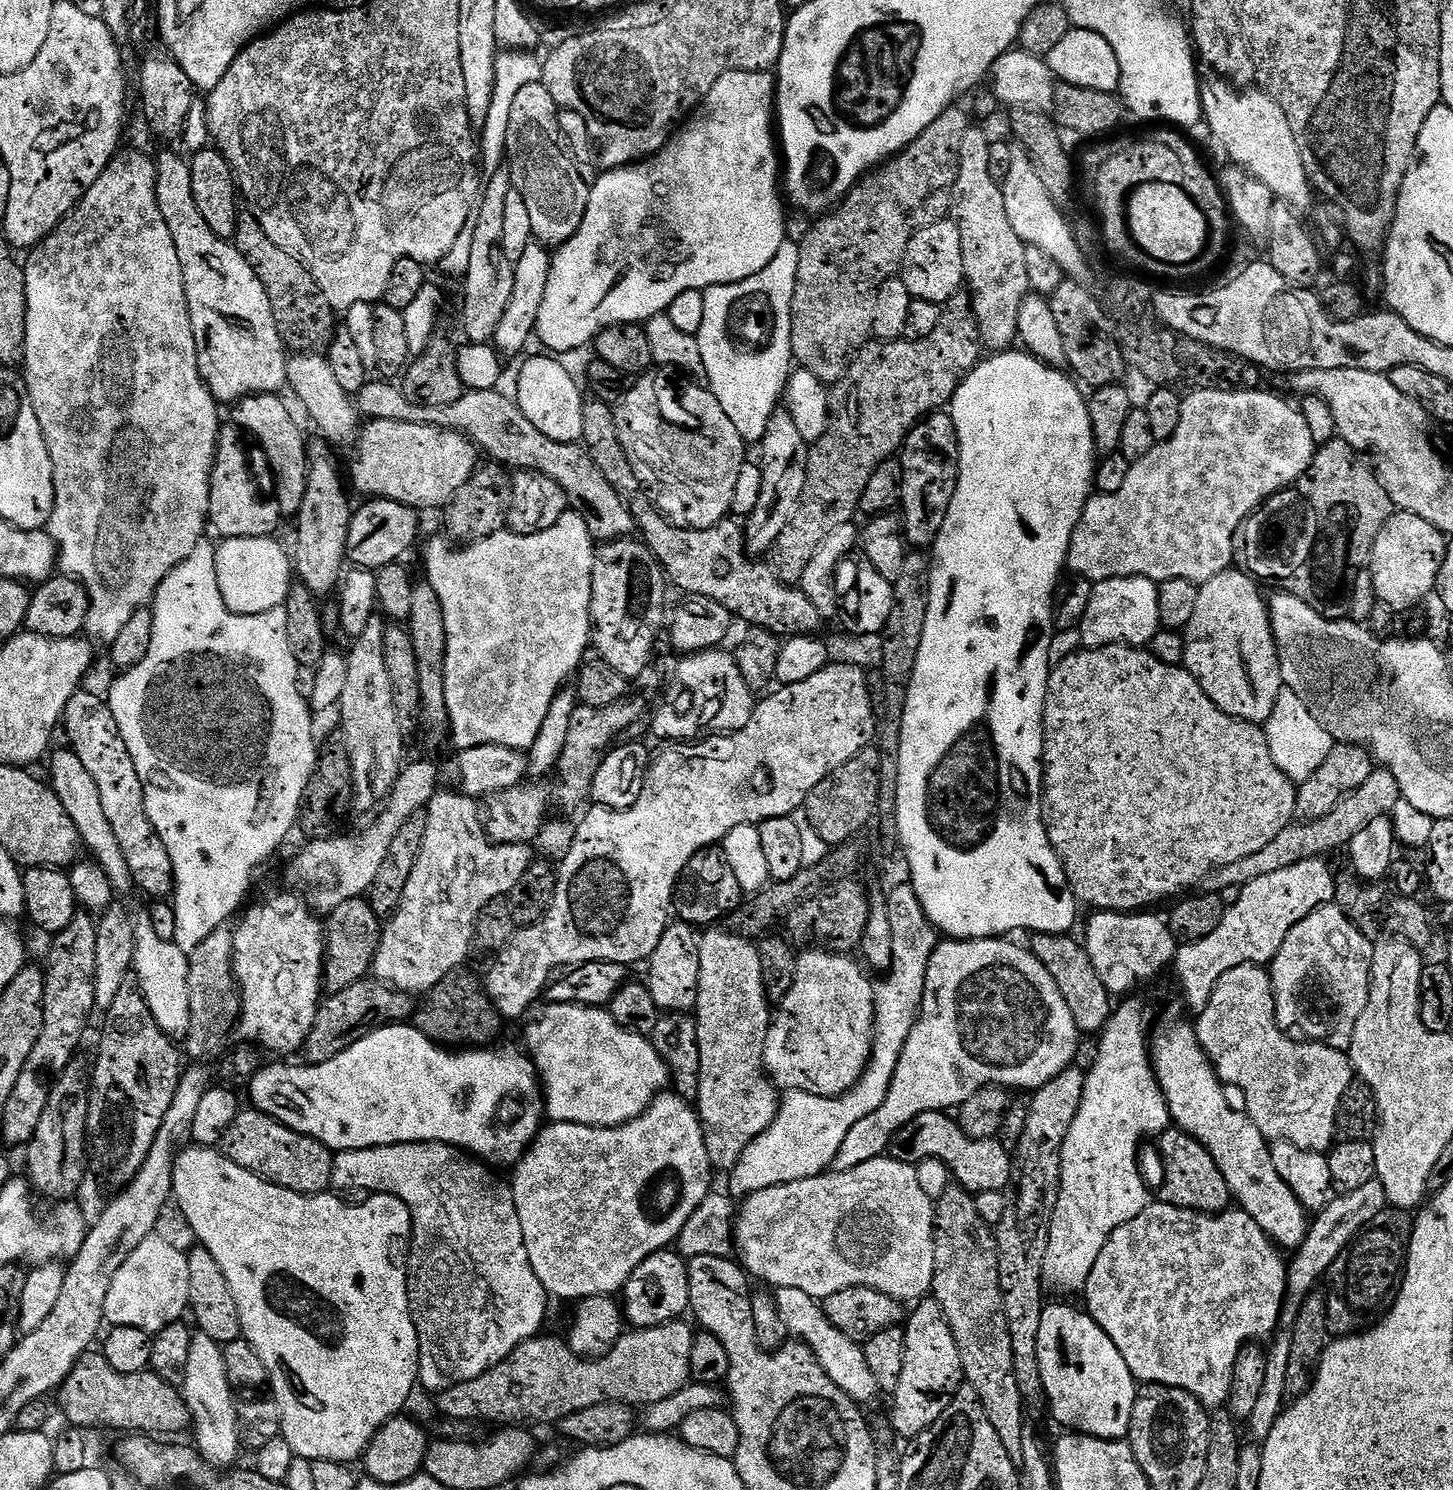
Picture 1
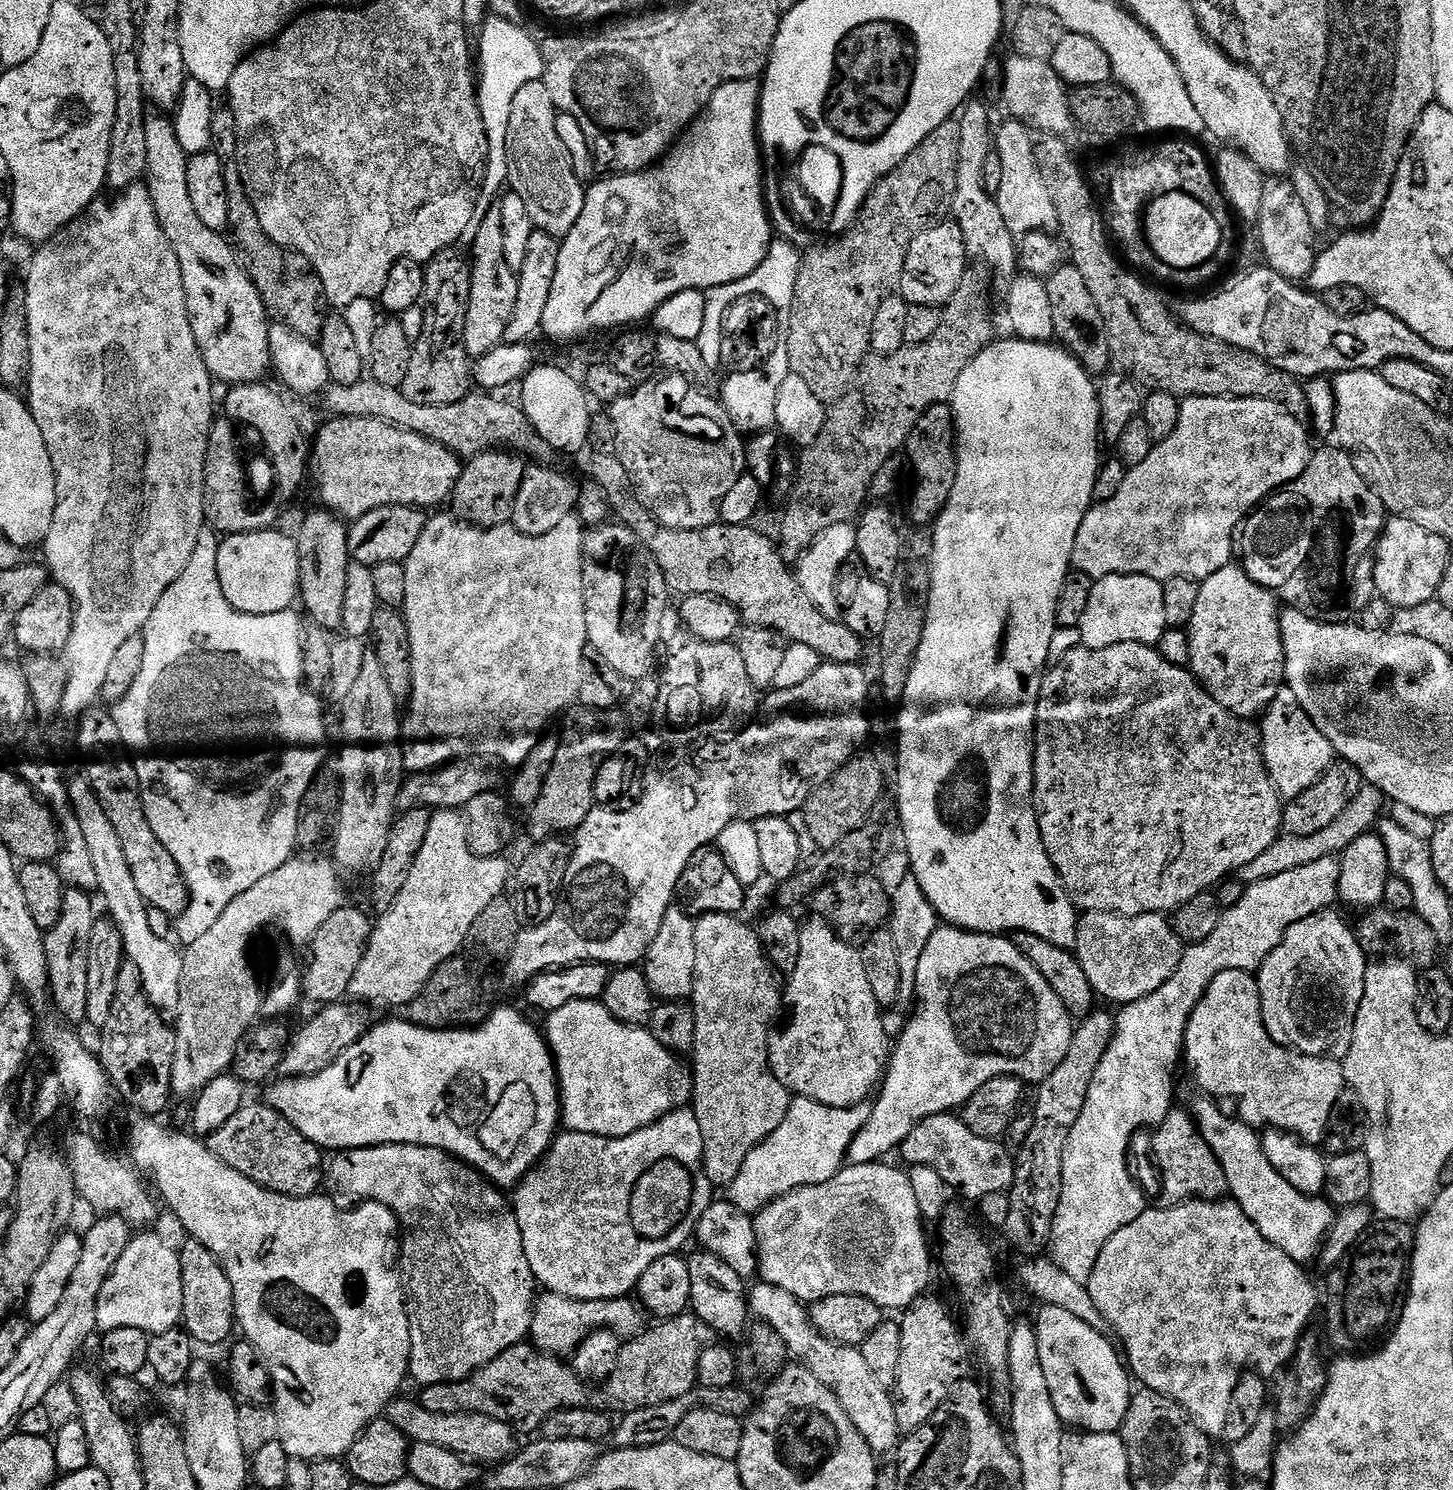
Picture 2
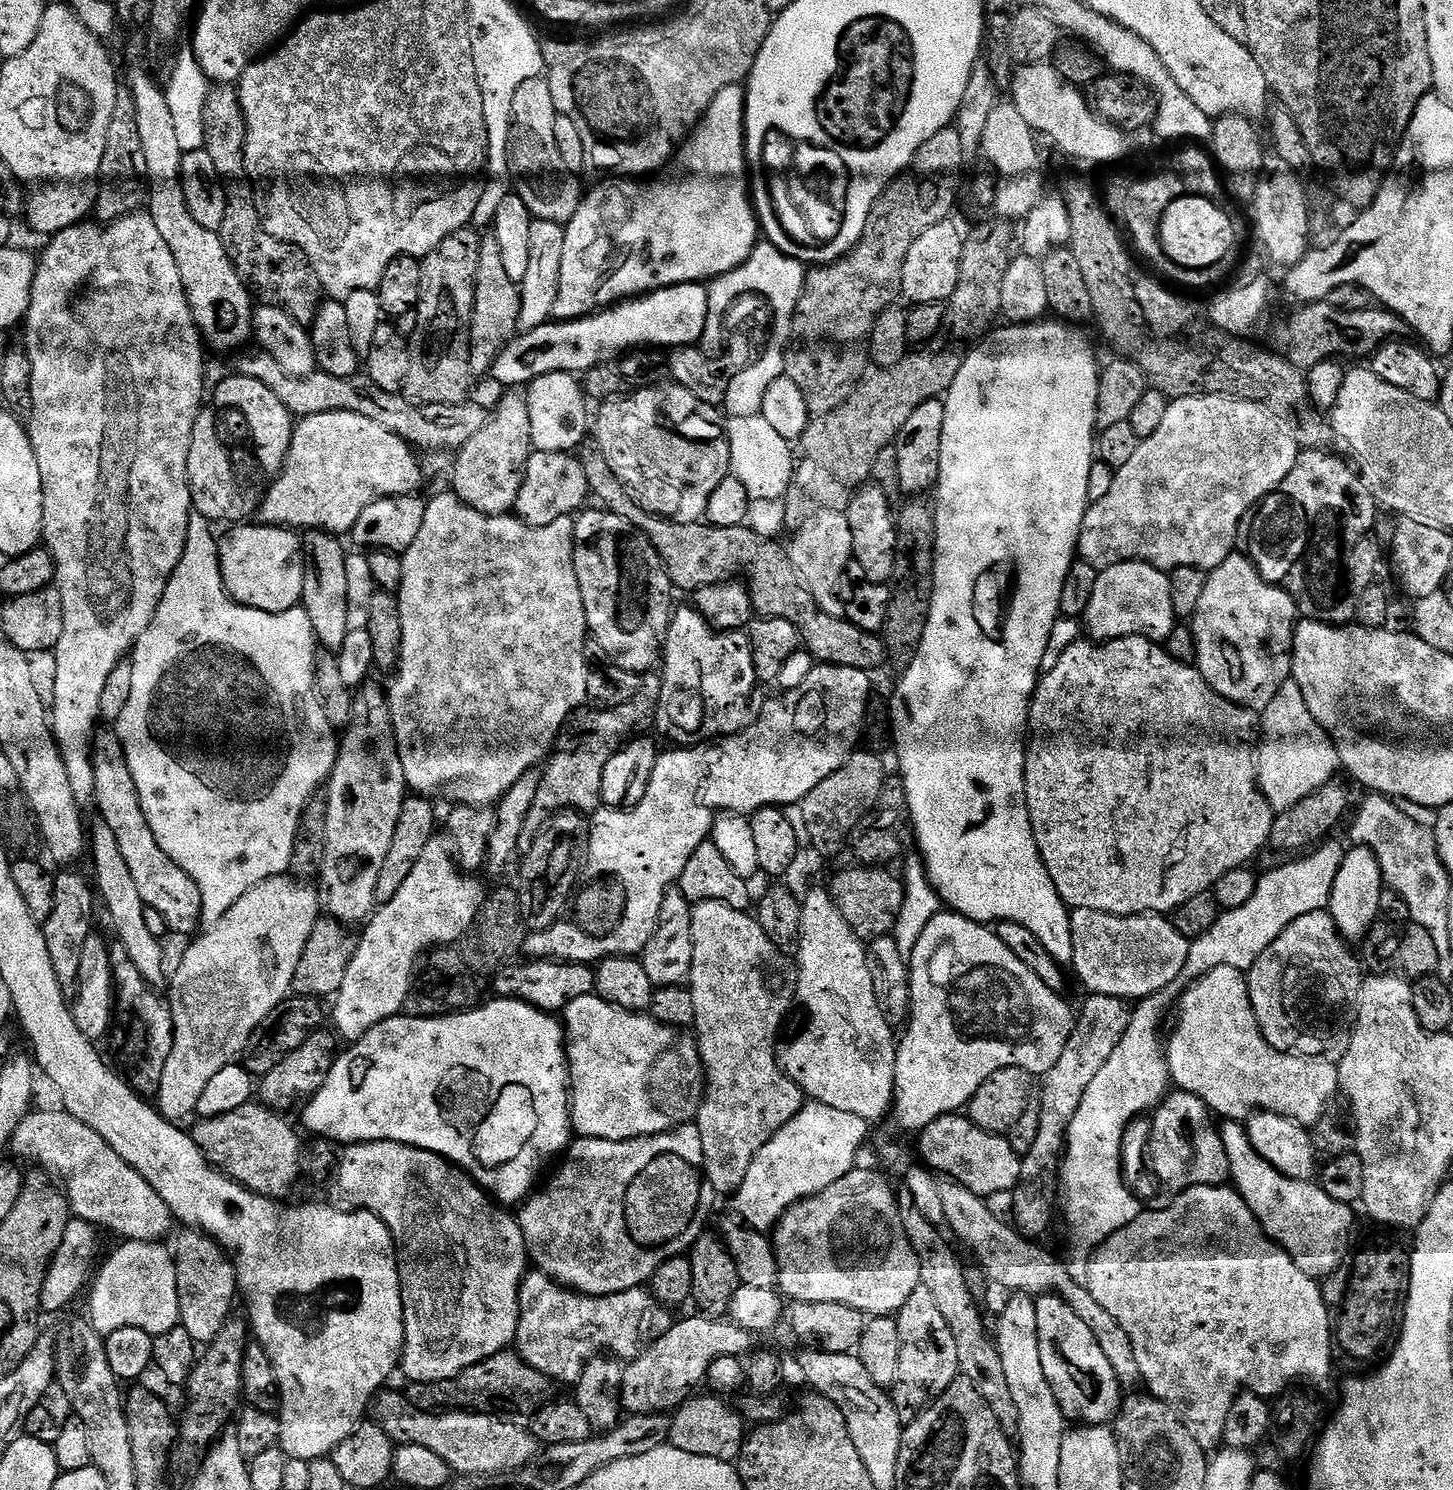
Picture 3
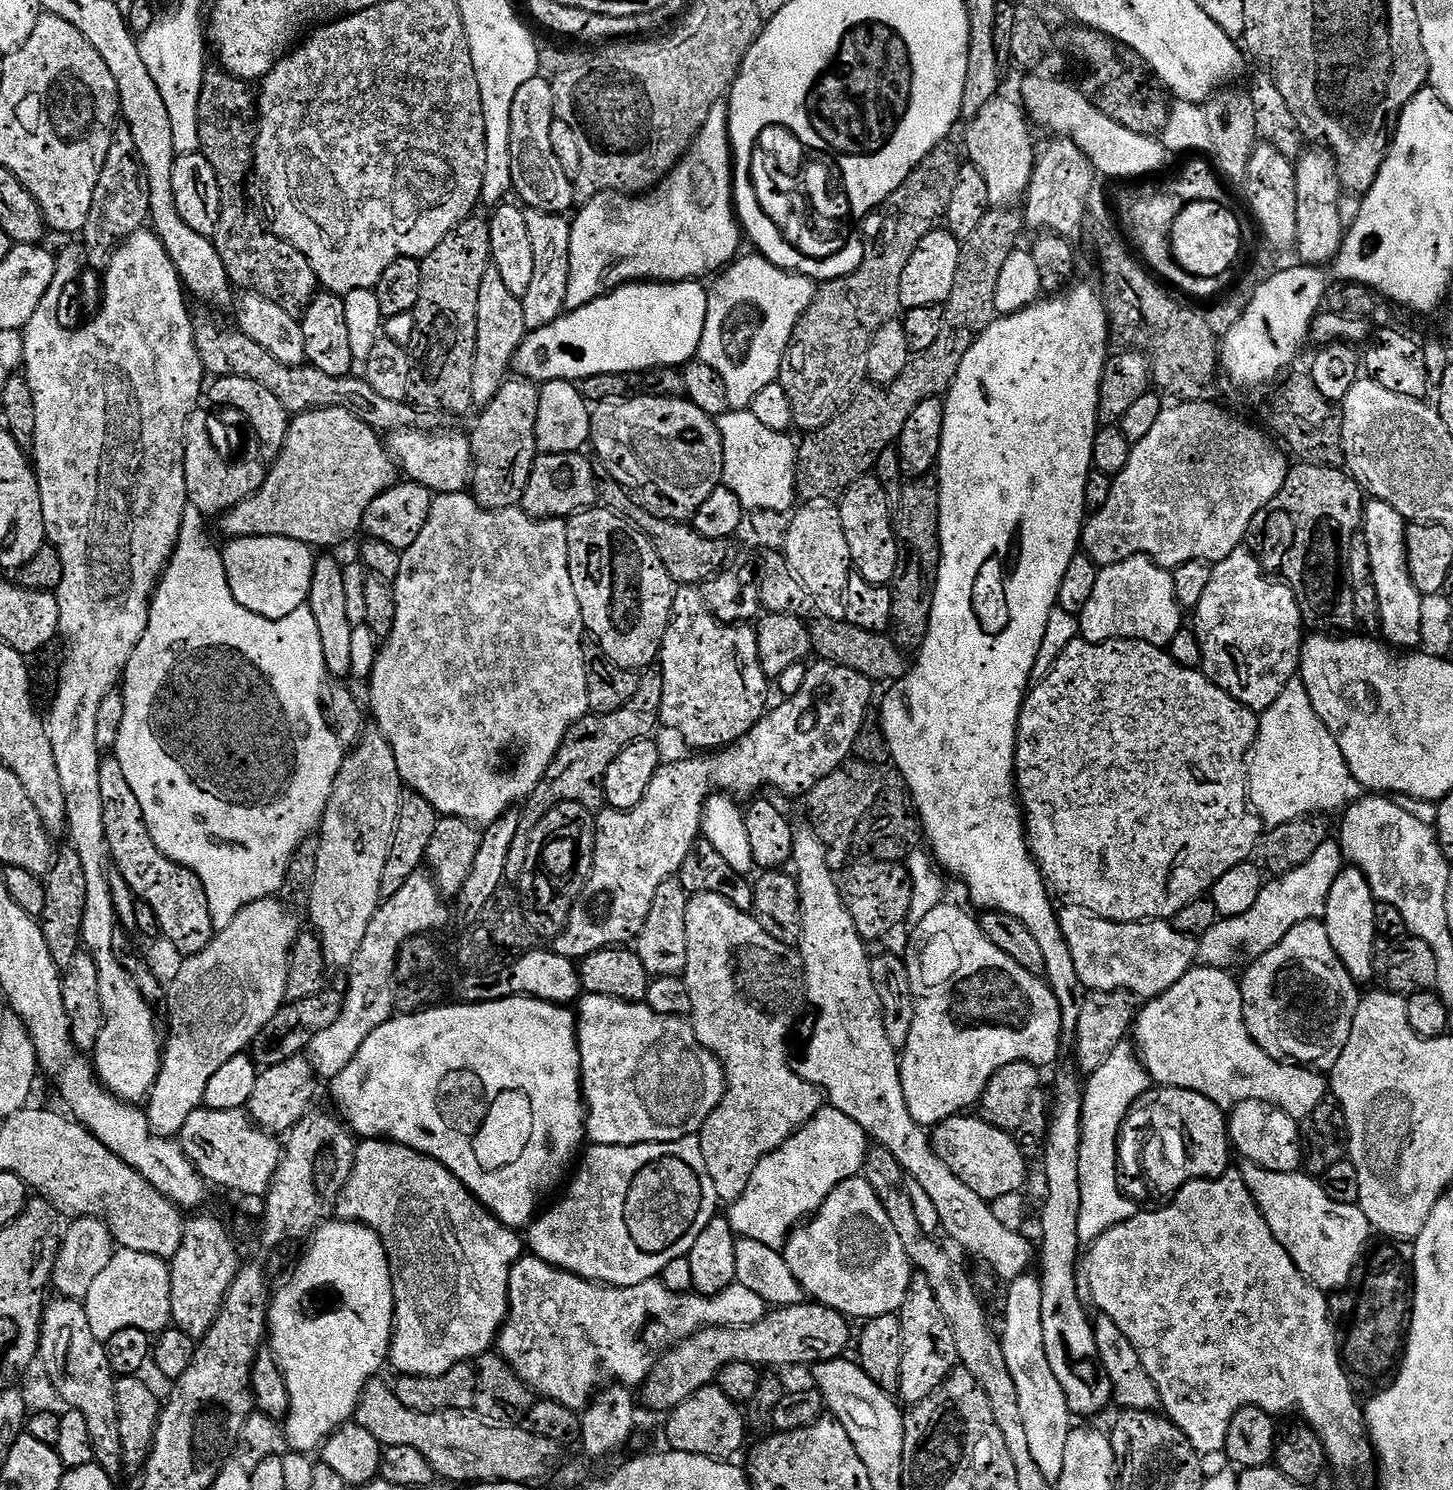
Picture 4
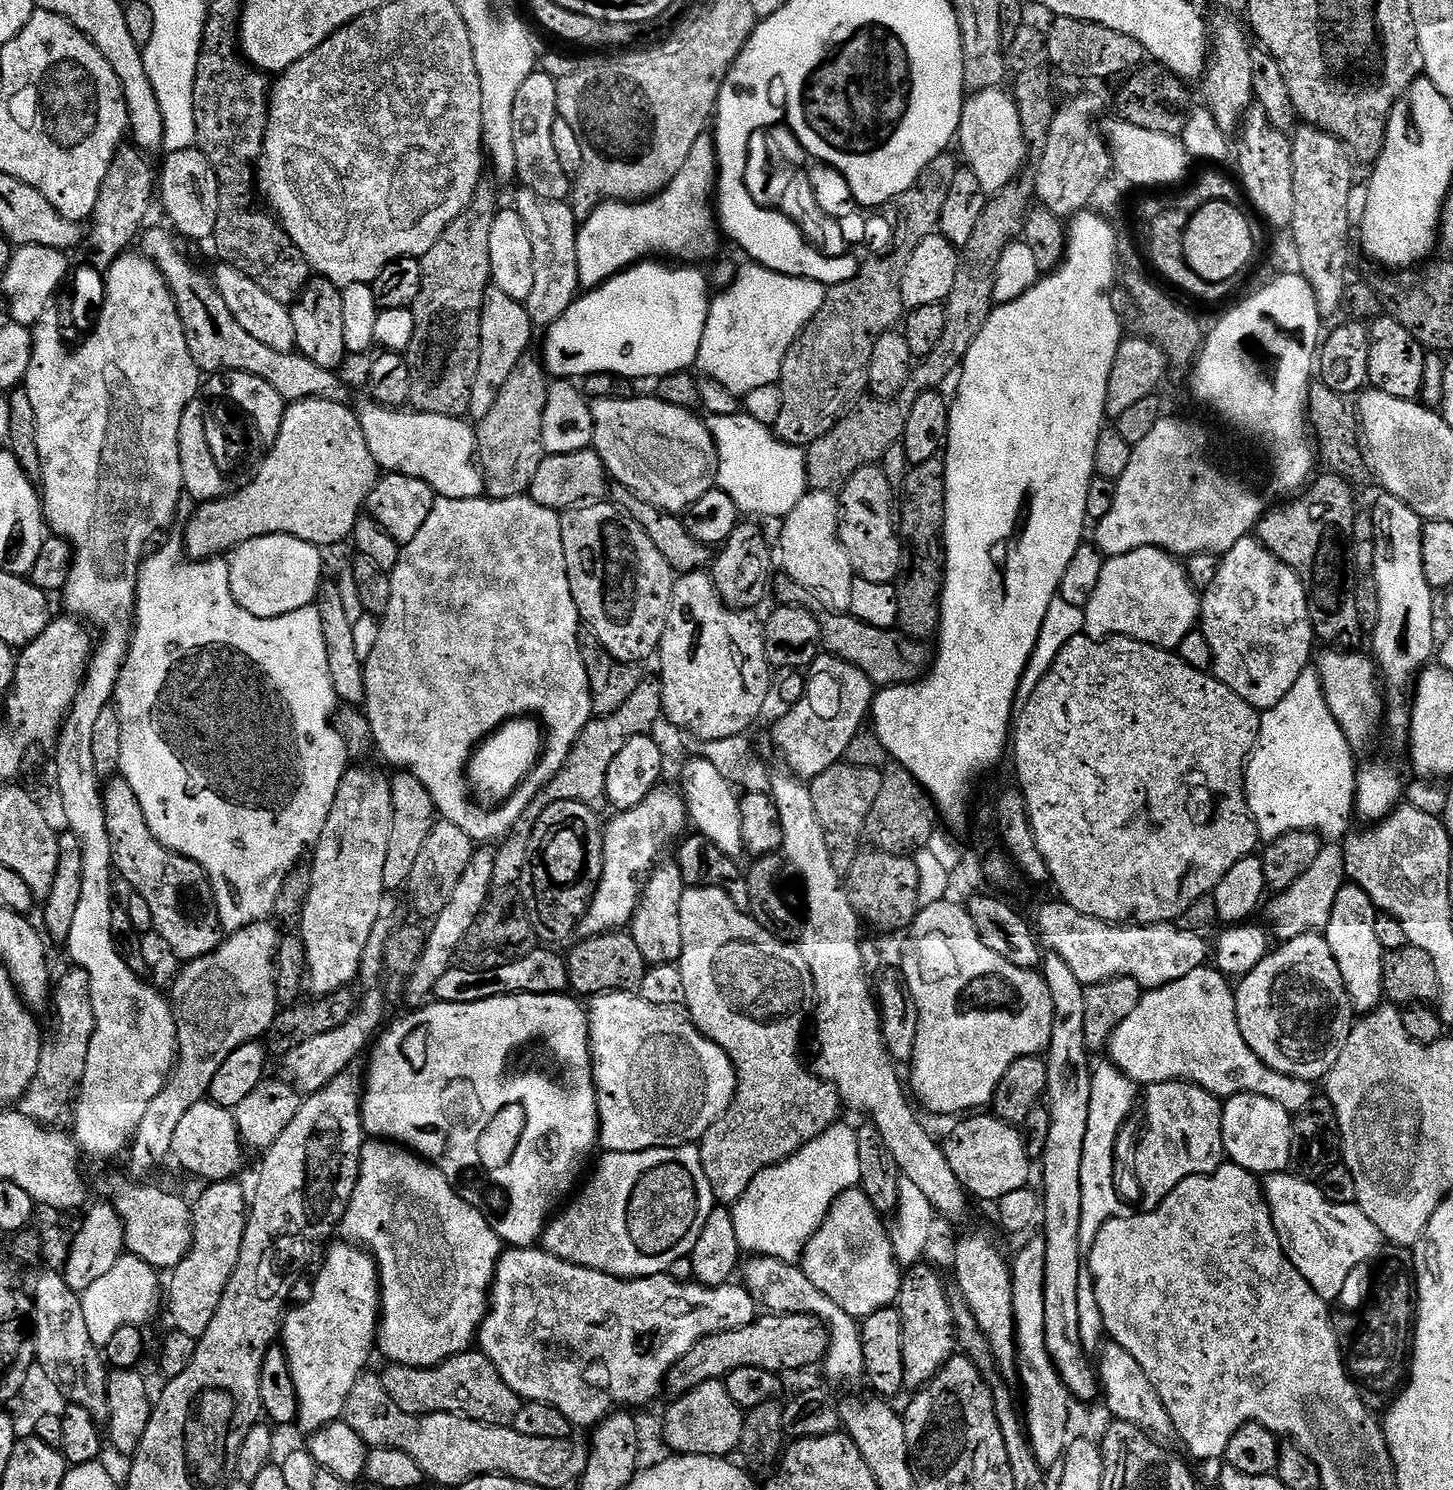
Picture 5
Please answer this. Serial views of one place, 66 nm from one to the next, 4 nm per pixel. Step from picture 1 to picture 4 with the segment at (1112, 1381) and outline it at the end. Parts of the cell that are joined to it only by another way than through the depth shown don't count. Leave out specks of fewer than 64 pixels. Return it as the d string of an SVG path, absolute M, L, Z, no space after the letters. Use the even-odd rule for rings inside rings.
M1075 1071L1060 1072L1056 1076L1056 1101L1053 1099L1050 1104L1050 1119L1048 1121L1048 1140L1044 1143L1042 1153L1042 1161L1044 1160L1044 1188L1048 1191L1048 1197L1044 1200L1044 1205L1040 1208L1040 1244L1038 1240L1038 1275L1040 1277L1040 1285L1042 1286L1042 1342L1046 1346L1046 1358L1050 1358L1050 1370L1054 1370L1054 1378L1058 1378L1058 1386L1062 1386L1062 1390L1066 1394L1066 1402L1068 1408L1072 1411L1073 1417L1080 1416L1096 1416L1103 1410L1107 1404L1113 1403L1112 1387L1110 1386L1110 1378L1104 1373L1104 1367L1100 1365L1100 1361L1096 1359L1096 1335L1092 1332L1093 1321L1088 1320L1088 1312L1084 1309L1082 1294L1076 1285L1076 1277L1078 1275L1078 1265L1082 1260L1082 1245L1078 1238L1078 1214L1082 1210L1082 1196L1080 1190L1080 1179L1078 1178L1078 1154L1080 1153L1081 1128L1082 1128L1082 1110L1084 1109L1084 1089L1081 1080L1079 1081Z

